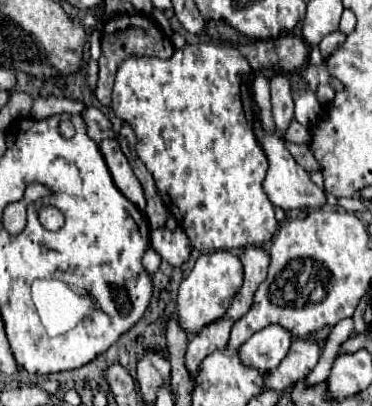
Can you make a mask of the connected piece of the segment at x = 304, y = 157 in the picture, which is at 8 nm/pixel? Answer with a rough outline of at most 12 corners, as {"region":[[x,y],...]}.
{"region":[[286,142],[294,160],[308,172],[322,172],[310,146]]}

